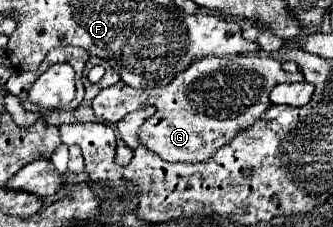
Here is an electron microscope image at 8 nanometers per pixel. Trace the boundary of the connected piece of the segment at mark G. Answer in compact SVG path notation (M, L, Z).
M267 54L205 58L193 62L167 86L137 90L119 80L115 86L99 92L93 100L93 110L99 118L115 124L129 112L147 104L155 106L157 112L139 128L139 142L167 162L195 164L211 160L211 156L233 140L237 132L251 128L269 108L269 90L275 84L299 80L303 80L303 74L283 74L281 62Z

